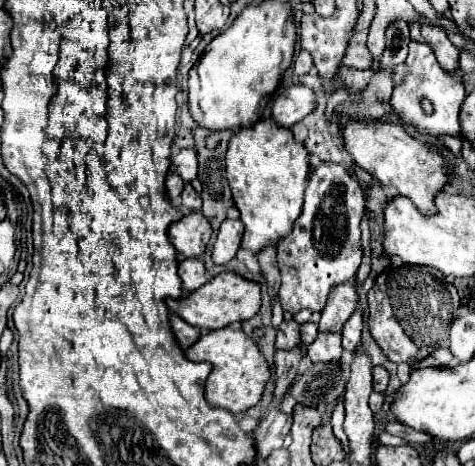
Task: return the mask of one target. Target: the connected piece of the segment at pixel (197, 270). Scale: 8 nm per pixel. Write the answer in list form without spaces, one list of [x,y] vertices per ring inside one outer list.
[[[184,259],[178,263],[178,275],[182,279],[182,287],[188,291],[196,291],[202,287],[206,279],[206,269],[200,259]]]

